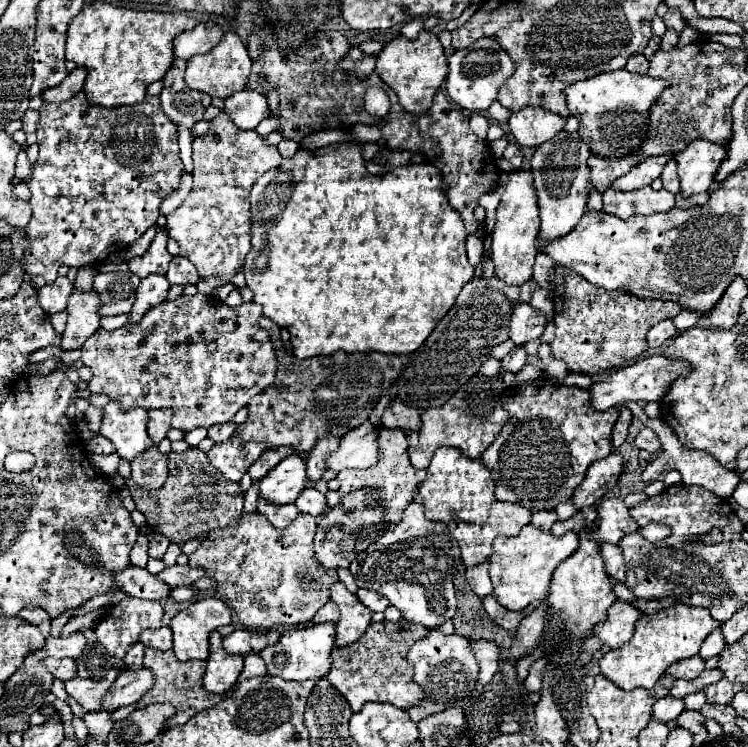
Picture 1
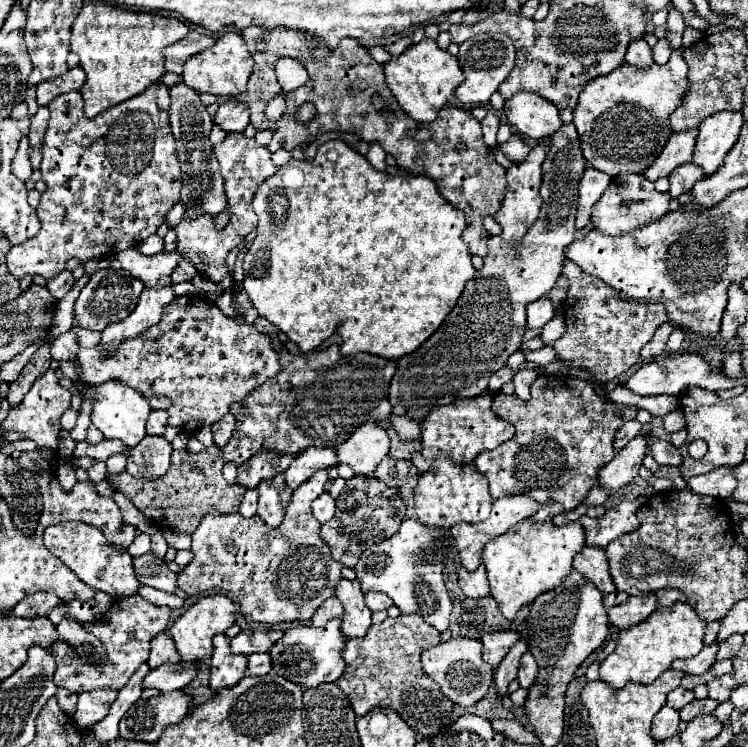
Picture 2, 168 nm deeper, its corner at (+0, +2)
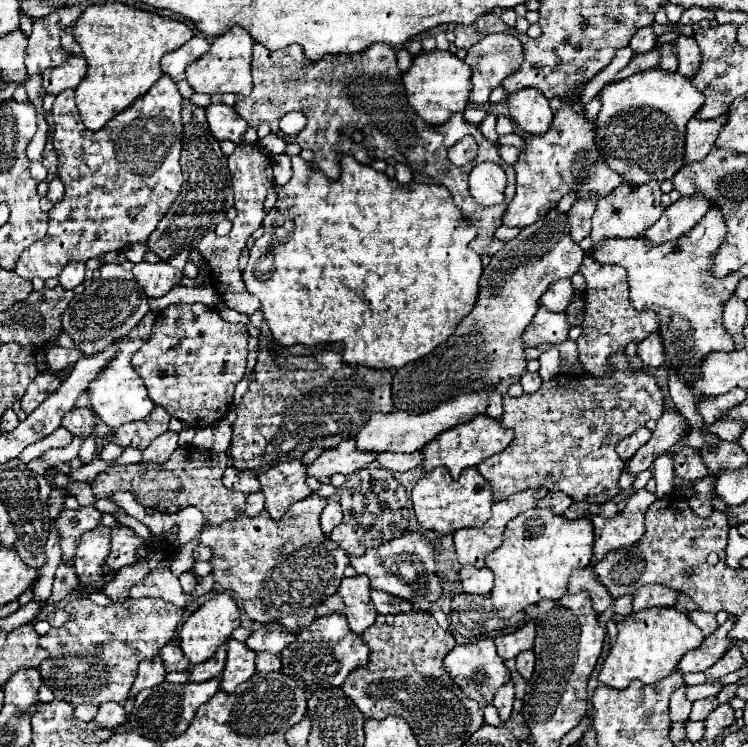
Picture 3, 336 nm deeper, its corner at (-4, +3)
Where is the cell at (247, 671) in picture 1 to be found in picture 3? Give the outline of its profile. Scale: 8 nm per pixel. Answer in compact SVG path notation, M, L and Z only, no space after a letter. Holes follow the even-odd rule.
M257 653L257 671L259 673L269 673L269 671L279 671L281 669L281 661L277 655L273 653Z

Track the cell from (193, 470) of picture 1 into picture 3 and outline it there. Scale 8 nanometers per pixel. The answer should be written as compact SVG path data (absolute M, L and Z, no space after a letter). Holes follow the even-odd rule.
M179 447L171 455L167 465L161 465L159 469L147 469L145 465L109 467L97 475L97 479L93 481L93 489L97 497L109 497L117 491L129 491L137 499L137 503L161 513L175 513L183 507L193 505L201 509L209 525L219 525L245 513L245 493L231 491L221 481L223 471L227 469L227 459L227 453Z

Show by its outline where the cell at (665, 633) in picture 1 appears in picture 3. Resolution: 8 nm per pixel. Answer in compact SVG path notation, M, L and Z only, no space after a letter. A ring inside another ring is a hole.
M675 607L645 609L639 615L629 615L617 627L619 637L599 673L599 681L615 689L625 689L633 679L639 679L643 683L657 683L665 679L677 667L681 657L687 651L697 649L705 639L703 633L689 621L687 613L677 611Z

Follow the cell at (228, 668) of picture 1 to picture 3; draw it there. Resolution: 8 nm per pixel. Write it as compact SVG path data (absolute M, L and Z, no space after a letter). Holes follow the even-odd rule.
M235 639L227 643L227 661L221 673L221 689L225 693L233 693L237 685L247 681L255 673L255 653Z

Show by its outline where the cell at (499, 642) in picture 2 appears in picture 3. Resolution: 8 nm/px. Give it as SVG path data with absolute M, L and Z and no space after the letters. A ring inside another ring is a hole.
M529 621L523 627L519 627L517 631L497 637L495 639L497 653L503 661L515 659L519 653L523 653L527 649L533 649L533 639L535 639L535 623Z

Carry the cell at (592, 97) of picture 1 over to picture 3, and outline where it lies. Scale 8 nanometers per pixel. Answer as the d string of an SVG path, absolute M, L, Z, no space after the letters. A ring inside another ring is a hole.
M653 67L605 85L599 99L601 99L601 111L595 119L595 143L599 153L605 157L605 163L615 173L619 173L629 183L643 185L653 179L655 181L671 179L681 169L685 125L699 111L703 103L703 93L699 93L693 87L691 79L683 77L679 71L669 73L659 67Z

